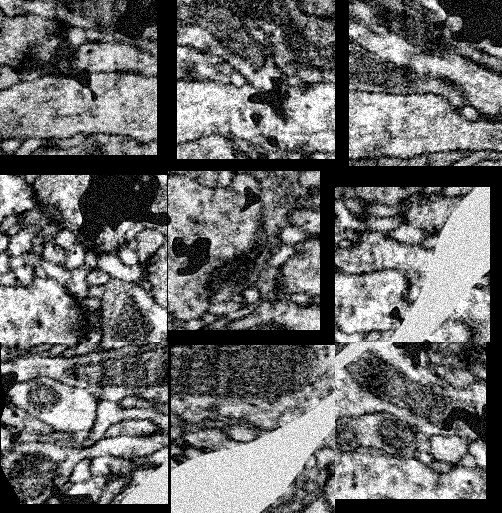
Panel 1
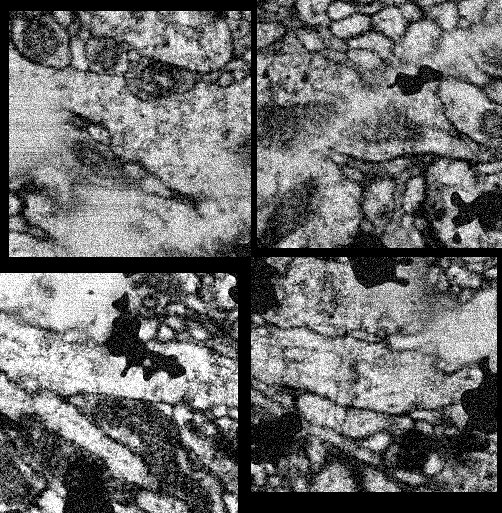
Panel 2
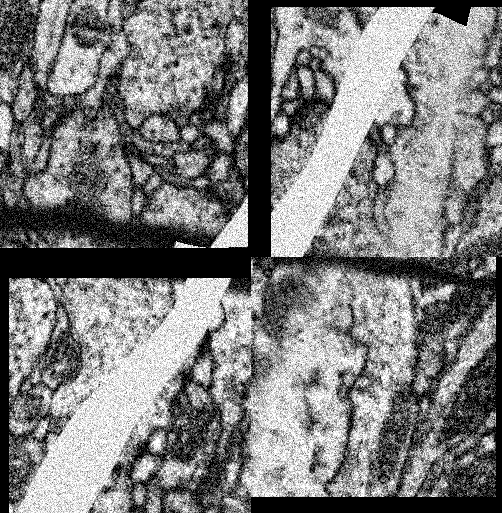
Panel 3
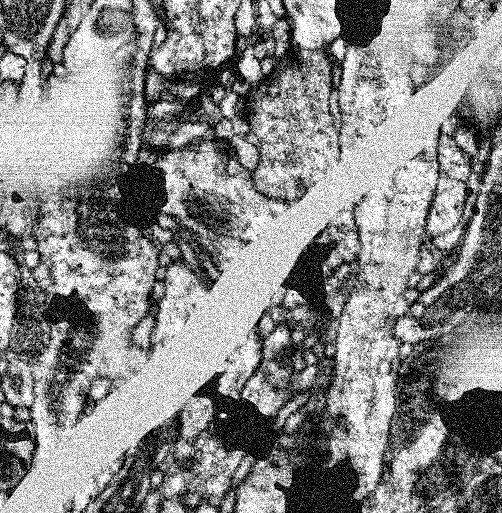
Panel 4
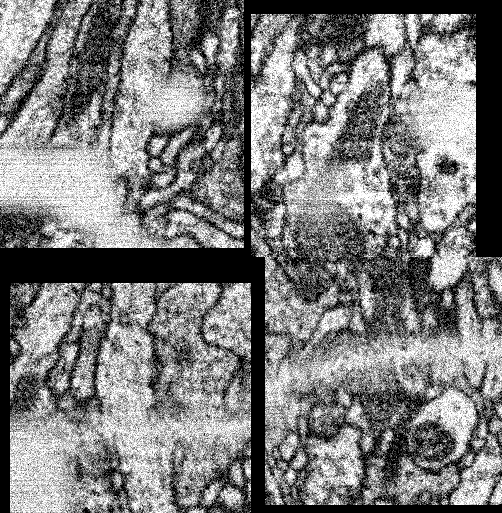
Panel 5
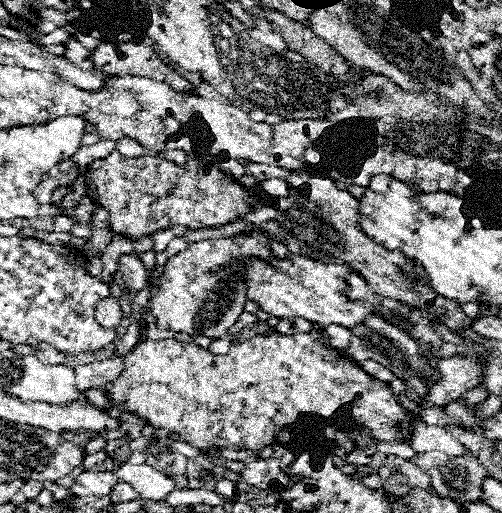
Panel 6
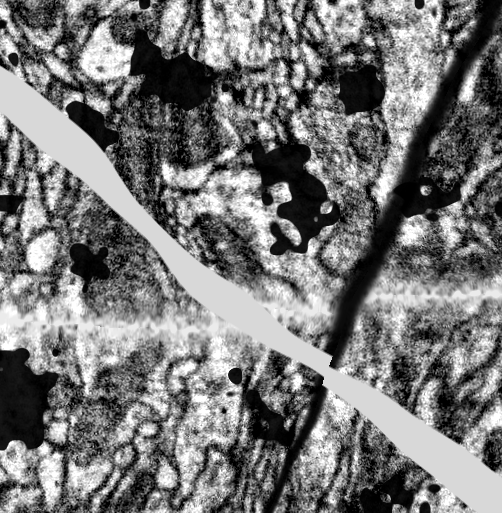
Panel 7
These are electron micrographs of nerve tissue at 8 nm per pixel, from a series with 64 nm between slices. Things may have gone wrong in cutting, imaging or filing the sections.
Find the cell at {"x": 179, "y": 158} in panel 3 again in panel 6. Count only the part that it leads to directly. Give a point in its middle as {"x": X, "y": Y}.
{"x": 134, "y": 273}

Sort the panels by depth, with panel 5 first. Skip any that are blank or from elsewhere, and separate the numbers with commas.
5, 7, 1, 4, 2, 3, 6

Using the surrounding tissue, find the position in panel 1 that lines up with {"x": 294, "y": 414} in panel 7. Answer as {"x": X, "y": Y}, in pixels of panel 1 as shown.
{"x": 369, "y": 216}

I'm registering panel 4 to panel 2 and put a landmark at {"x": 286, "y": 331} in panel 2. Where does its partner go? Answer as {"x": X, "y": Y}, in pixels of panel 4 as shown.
{"x": 361, "y": 234}

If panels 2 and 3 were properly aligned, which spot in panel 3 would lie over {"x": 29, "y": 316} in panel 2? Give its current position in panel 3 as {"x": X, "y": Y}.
{"x": 336, "y": 447}

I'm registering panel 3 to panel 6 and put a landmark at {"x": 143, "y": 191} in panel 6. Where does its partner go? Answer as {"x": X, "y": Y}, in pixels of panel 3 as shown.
{"x": 341, "y": 207}

